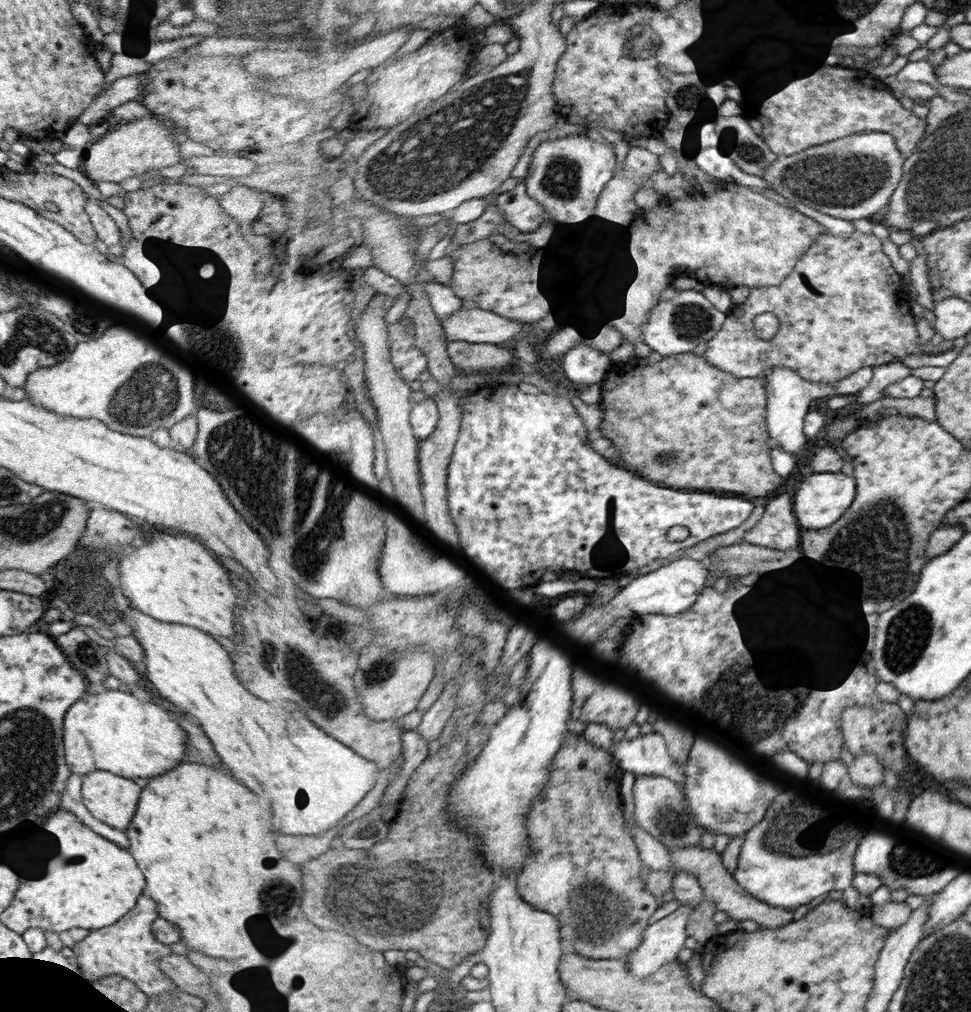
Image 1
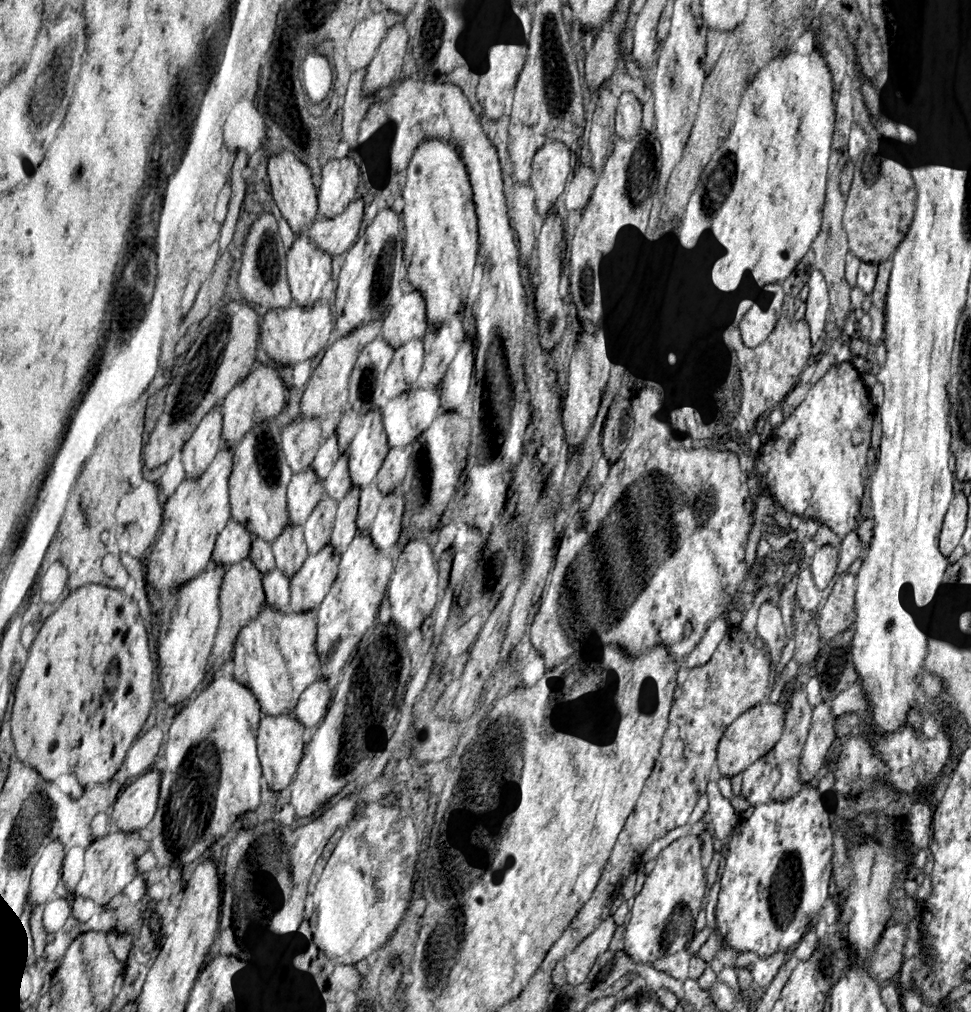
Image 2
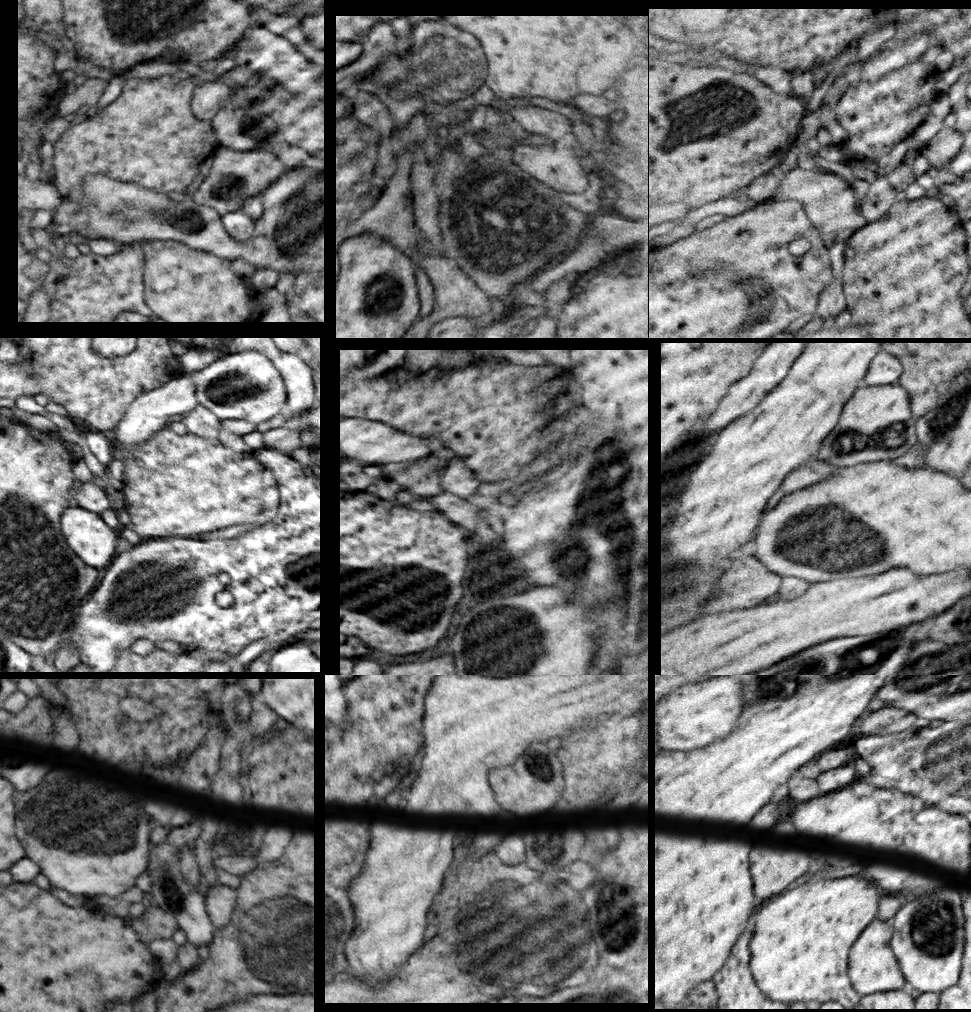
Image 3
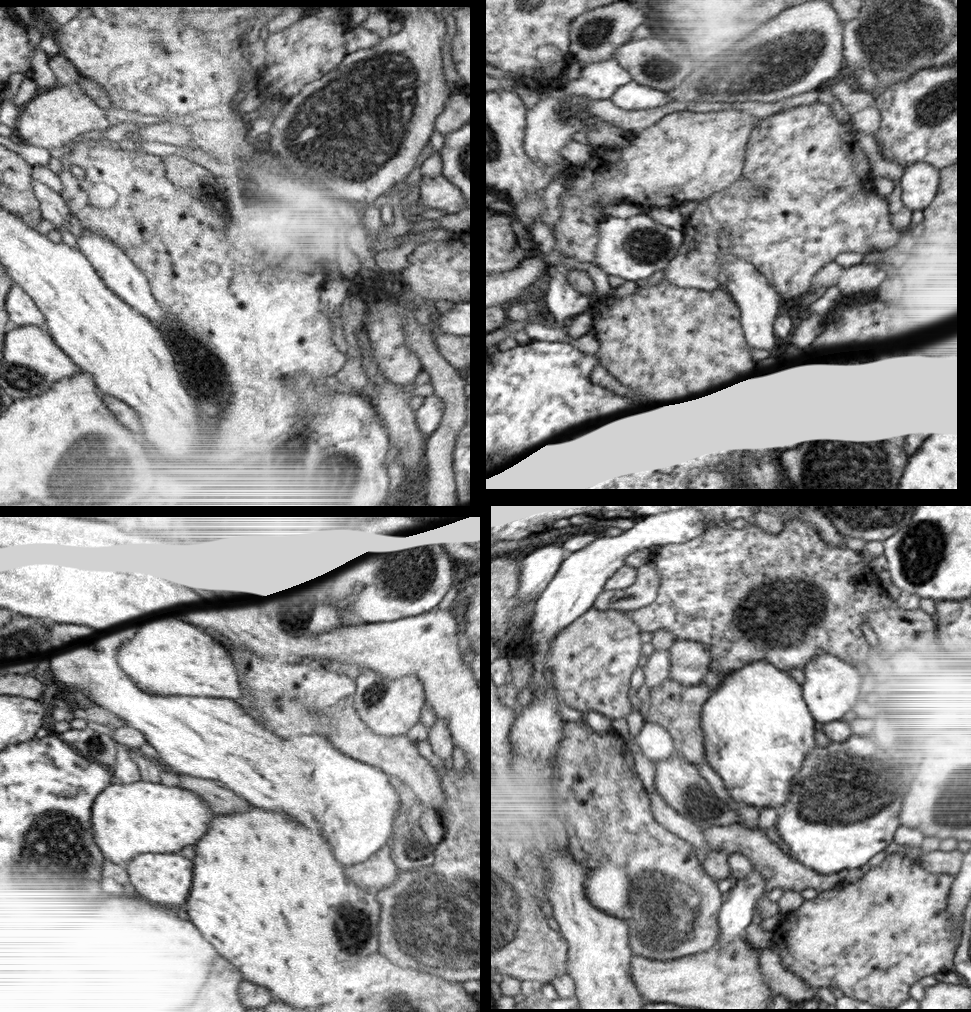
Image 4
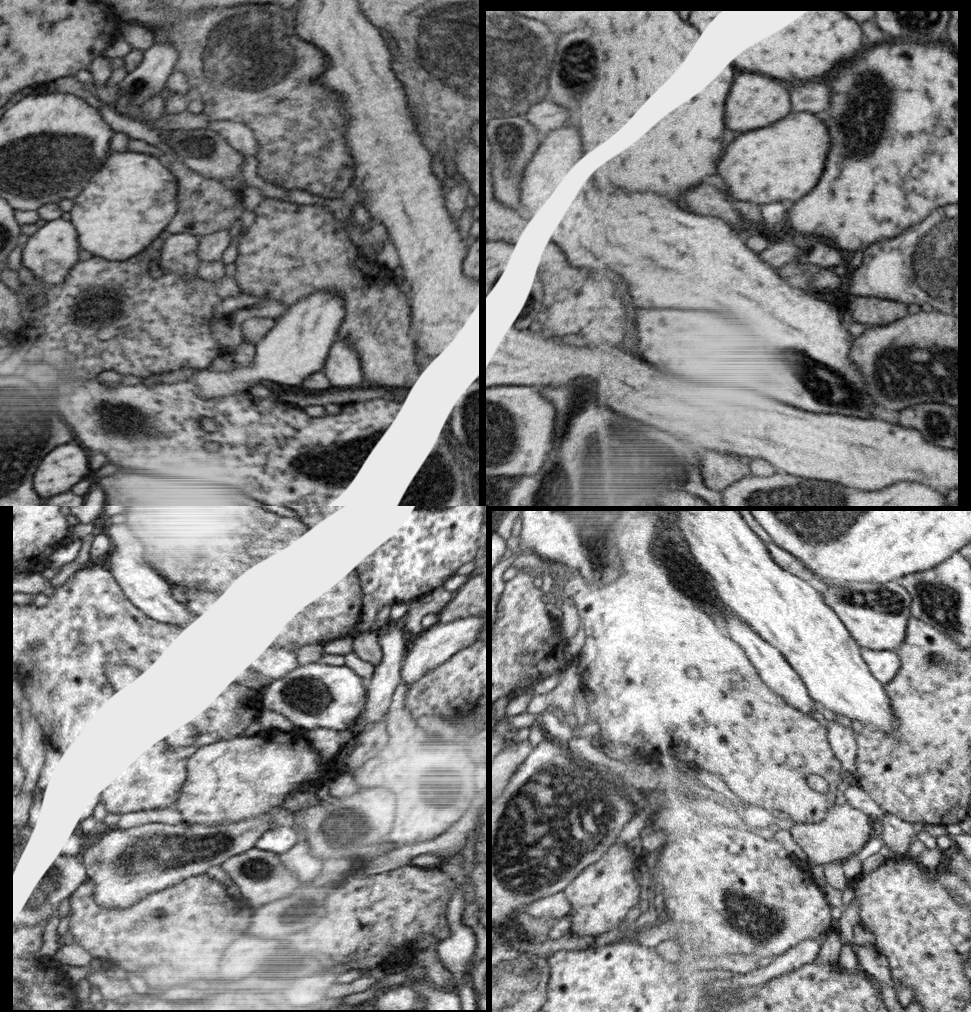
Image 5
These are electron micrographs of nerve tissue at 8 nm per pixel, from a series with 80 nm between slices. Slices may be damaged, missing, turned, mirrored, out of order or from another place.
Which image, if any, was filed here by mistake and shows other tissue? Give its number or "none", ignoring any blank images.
2

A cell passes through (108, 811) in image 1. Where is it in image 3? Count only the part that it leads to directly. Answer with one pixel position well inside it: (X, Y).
(773, 864)

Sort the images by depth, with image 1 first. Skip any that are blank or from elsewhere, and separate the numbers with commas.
1, 4, 5, 3

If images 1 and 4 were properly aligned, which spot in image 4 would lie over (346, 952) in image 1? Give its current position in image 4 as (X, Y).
(427, 985)

